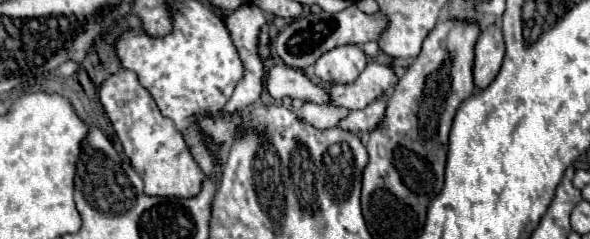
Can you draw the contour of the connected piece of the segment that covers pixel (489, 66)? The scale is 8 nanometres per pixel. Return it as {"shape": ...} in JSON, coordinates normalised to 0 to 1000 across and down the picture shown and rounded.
{"shape":[[[831,100],[807,176],[807,251],[803,251],[803,343],[820,377],[847,301],[854,251],[854,159],[844,100]]]}

